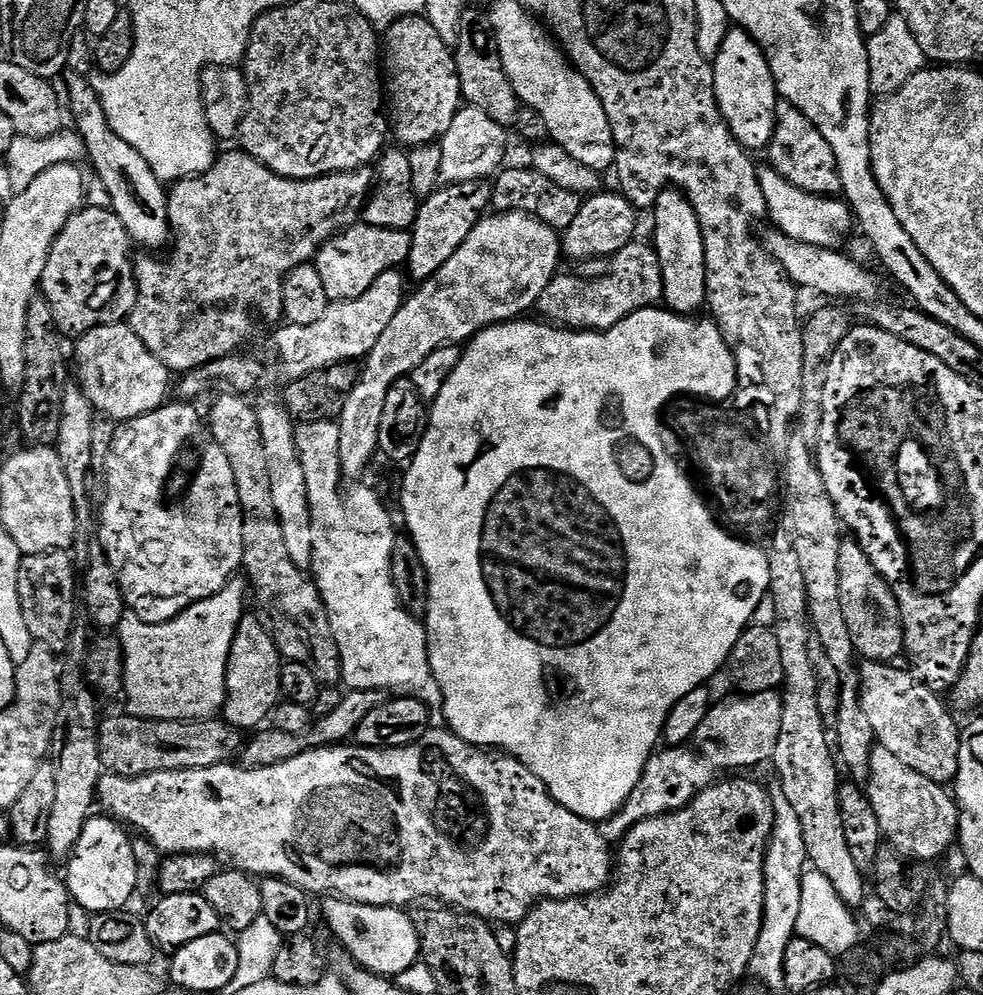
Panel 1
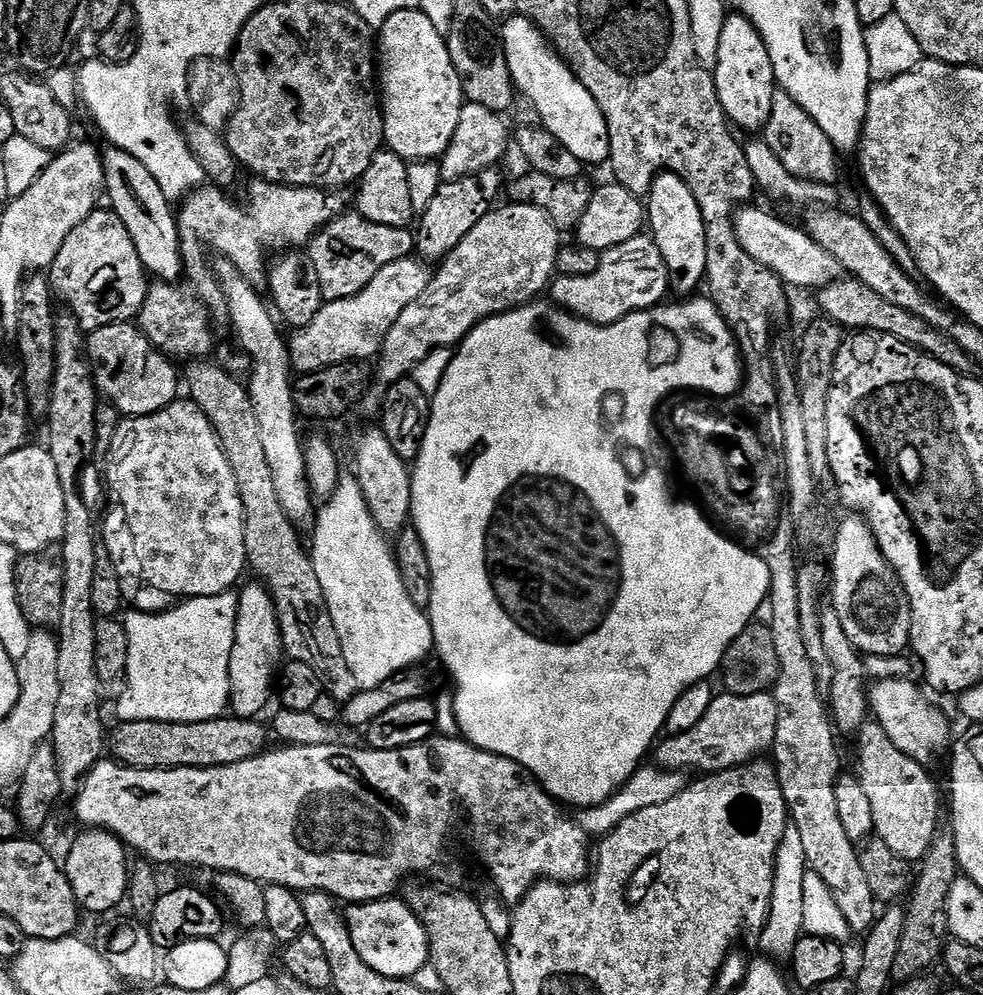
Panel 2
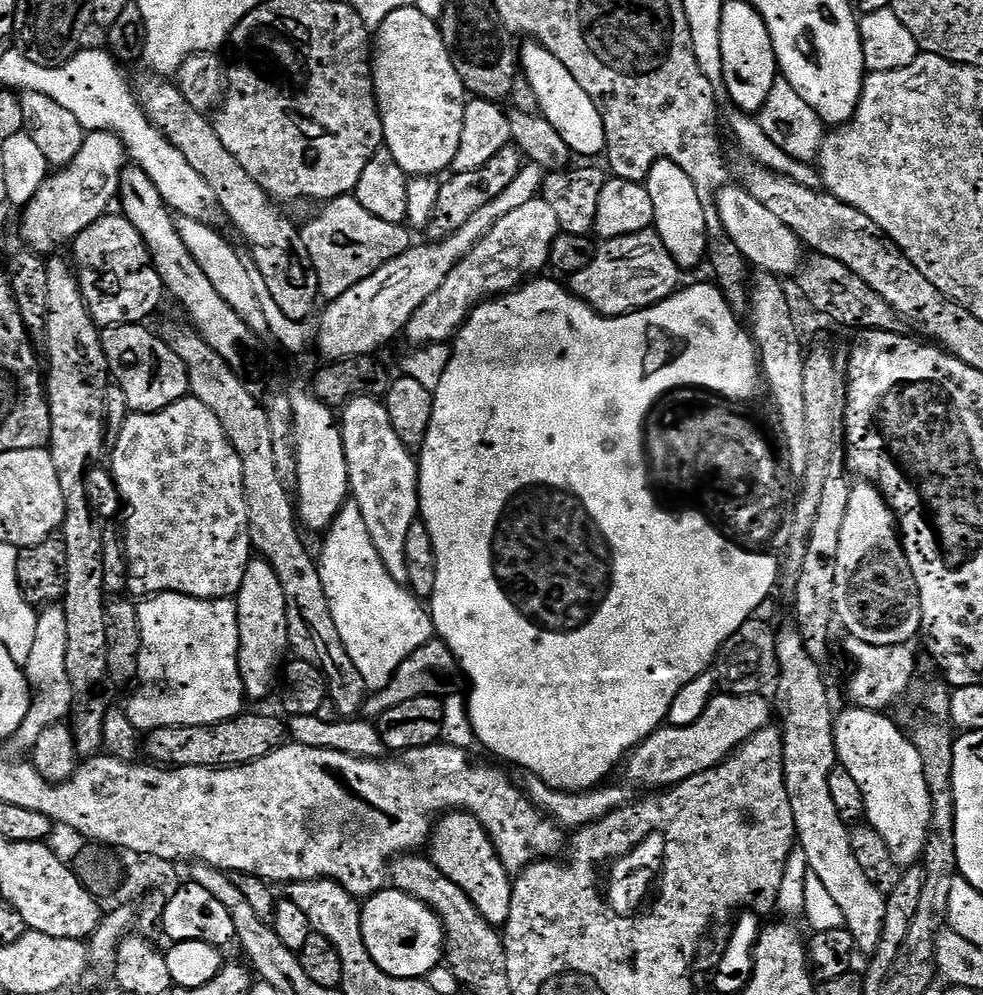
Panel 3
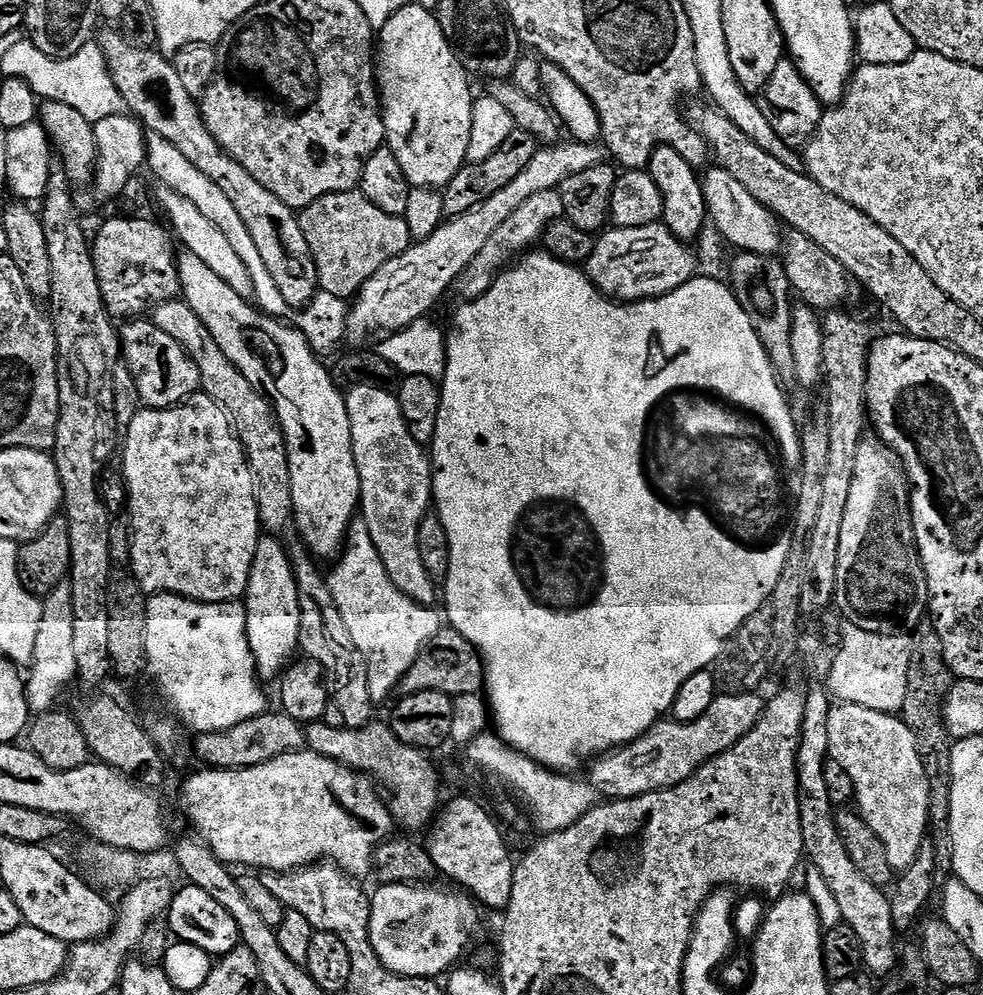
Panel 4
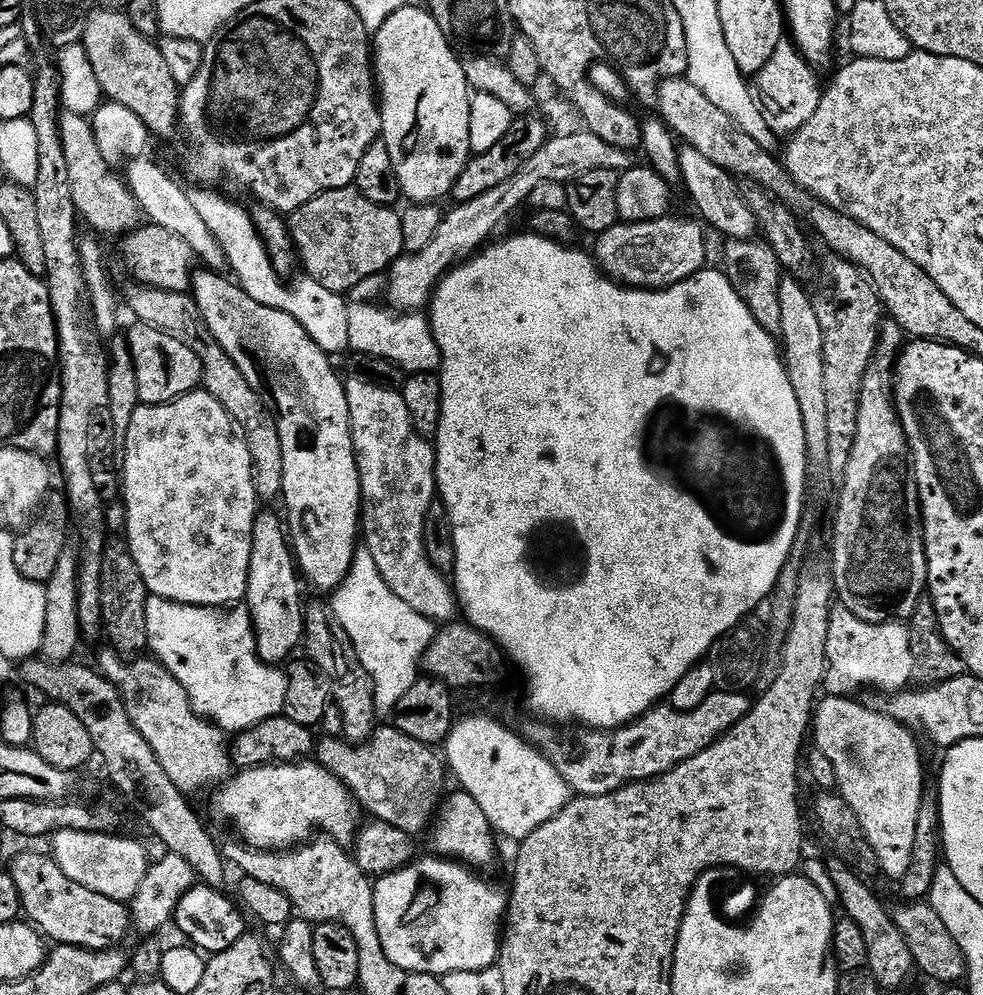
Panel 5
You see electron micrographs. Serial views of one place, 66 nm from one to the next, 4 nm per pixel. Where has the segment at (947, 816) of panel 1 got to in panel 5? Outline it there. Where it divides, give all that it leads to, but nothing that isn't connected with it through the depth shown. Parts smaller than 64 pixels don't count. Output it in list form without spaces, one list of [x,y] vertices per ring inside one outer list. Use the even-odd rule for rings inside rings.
[[[825,695],[815,705],[811,735],[816,735],[814,746],[830,758],[837,775],[838,794],[848,803],[850,810],[858,814],[862,830],[876,855],[879,871],[898,882],[910,866],[910,854],[914,851],[914,830],[918,830],[918,814],[924,801],[924,764],[920,761],[920,748],[909,729],[886,714],[876,712],[867,703],[855,704],[846,696]]]

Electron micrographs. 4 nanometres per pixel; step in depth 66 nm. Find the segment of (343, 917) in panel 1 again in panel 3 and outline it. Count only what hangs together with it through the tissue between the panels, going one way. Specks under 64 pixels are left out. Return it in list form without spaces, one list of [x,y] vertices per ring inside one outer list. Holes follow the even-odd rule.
[[[396,888],[375,892],[363,901],[360,929],[362,942],[366,942],[366,950],[370,950],[370,958],[394,978],[427,978],[430,970],[441,967],[445,959],[443,920],[433,908]]]

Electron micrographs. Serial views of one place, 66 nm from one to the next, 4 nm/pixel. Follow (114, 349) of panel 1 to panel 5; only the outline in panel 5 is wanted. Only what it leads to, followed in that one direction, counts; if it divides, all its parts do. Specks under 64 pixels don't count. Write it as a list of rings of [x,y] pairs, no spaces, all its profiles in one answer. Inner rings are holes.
[[[133,323],[133,328],[126,332],[130,352],[134,358],[135,369],[138,370],[138,392],[142,404],[168,404],[179,396],[185,396],[188,392],[195,392],[204,383],[204,370],[202,358],[190,350],[178,338],[174,338],[168,332],[158,330],[149,324]]]

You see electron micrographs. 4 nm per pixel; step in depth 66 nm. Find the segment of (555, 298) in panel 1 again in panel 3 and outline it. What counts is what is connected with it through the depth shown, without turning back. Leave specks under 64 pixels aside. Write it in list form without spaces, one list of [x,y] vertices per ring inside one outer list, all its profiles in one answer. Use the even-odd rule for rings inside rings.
[[[655,230],[626,234],[603,241],[594,254],[594,262],[586,270],[578,270],[570,278],[570,290],[603,316],[625,316],[639,308],[649,308],[681,287],[682,269]]]

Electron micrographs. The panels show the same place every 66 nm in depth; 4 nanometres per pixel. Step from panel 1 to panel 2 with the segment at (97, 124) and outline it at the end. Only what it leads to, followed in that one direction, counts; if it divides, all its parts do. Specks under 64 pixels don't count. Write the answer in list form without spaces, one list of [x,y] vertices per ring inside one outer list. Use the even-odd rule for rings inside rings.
[[[108,146],[103,149],[102,155],[105,193],[113,203],[112,211],[122,218],[126,230],[130,230],[130,238],[134,238],[134,250],[138,250],[138,258],[142,258],[145,272],[160,282],[179,281],[179,276],[183,277],[186,269],[184,254],[180,250],[180,225],[173,201],[162,194],[162,186],[154,182],[150,170],[146,170],[146,166],[142,166],[134,154],[126,154],[126,150]]]

